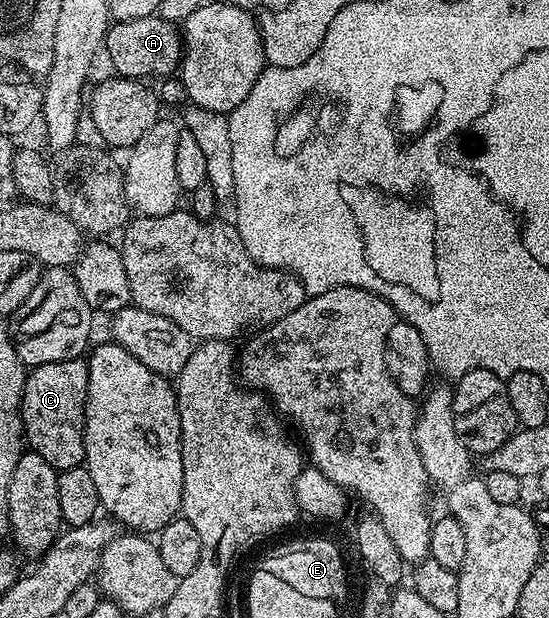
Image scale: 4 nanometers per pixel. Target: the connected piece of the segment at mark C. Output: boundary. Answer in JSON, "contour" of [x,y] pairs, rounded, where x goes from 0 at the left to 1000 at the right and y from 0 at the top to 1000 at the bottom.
{"contour":[[[149,579],[73,589],[49,604],[40,636],[40,693],[53,727],[80,738],[102,762],[138,757],[157,746],[149,704],[157,701],[160,595]]]}

